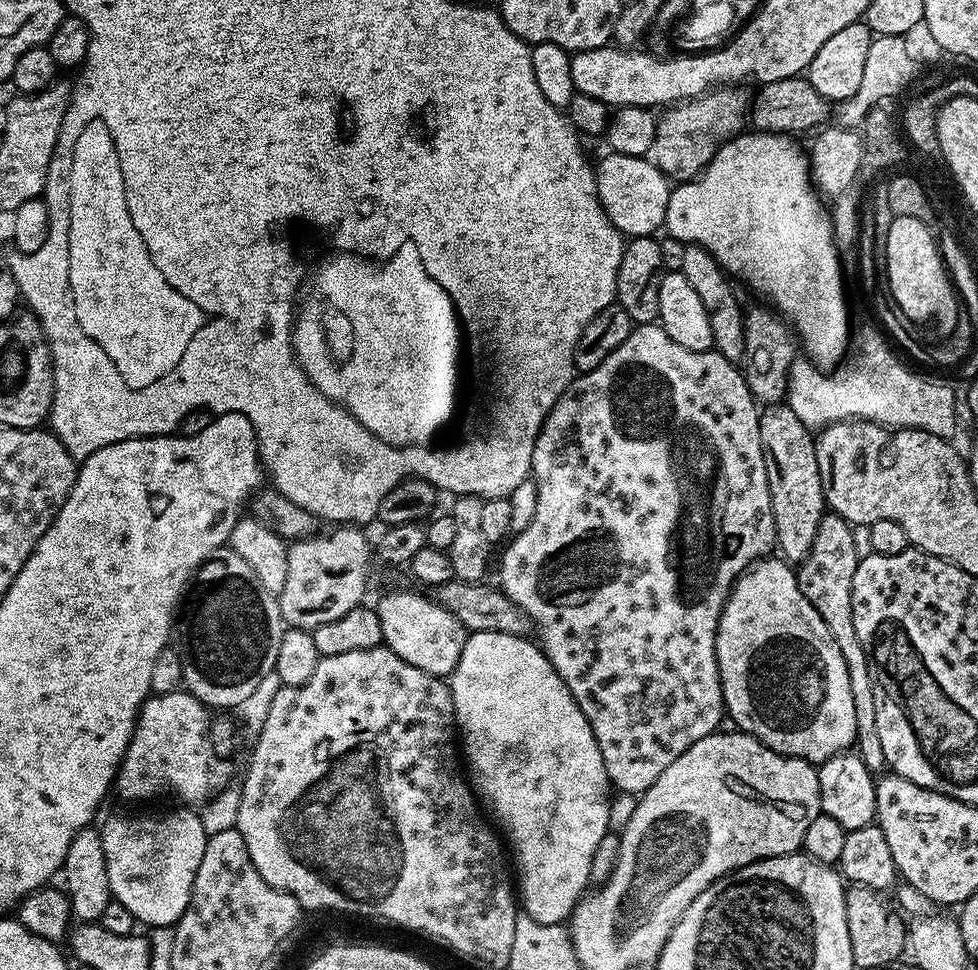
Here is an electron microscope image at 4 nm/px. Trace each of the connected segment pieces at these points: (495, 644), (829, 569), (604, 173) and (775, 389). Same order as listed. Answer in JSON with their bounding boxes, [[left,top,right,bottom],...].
[[450,632,610,924],[795,514,885,770],[594,151,673,238],[742,307,798,405]]

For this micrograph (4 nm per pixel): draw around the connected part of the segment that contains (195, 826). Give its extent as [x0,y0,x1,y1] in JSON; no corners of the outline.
[99,806,209,929]

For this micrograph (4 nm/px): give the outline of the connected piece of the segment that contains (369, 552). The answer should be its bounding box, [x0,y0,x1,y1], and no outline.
[278,526,374,630]

